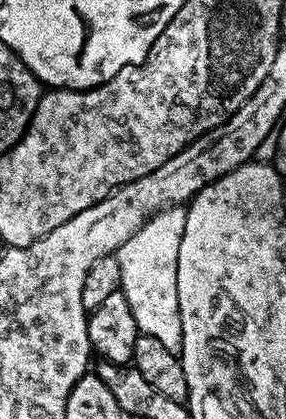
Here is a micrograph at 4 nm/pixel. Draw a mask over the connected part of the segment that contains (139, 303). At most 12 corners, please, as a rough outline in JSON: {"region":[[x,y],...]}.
{"region":[[186,206],[116,251],[139,334],[181,355],[176,268]]}

